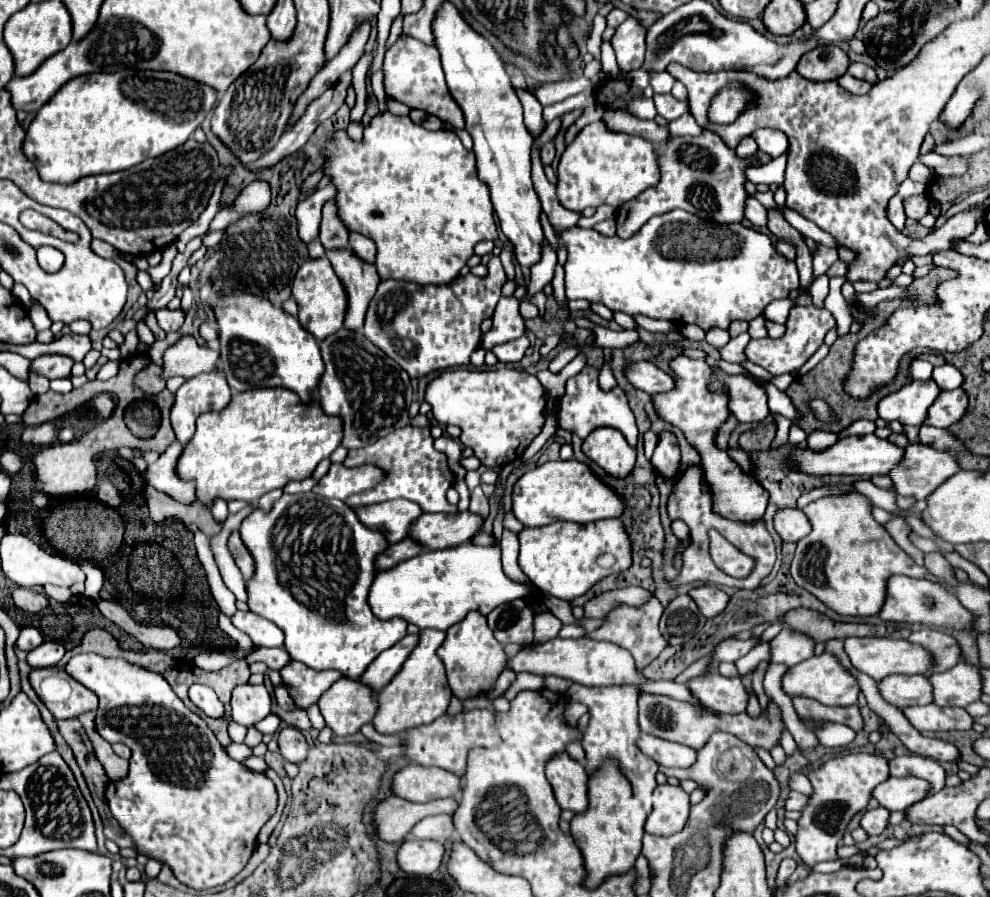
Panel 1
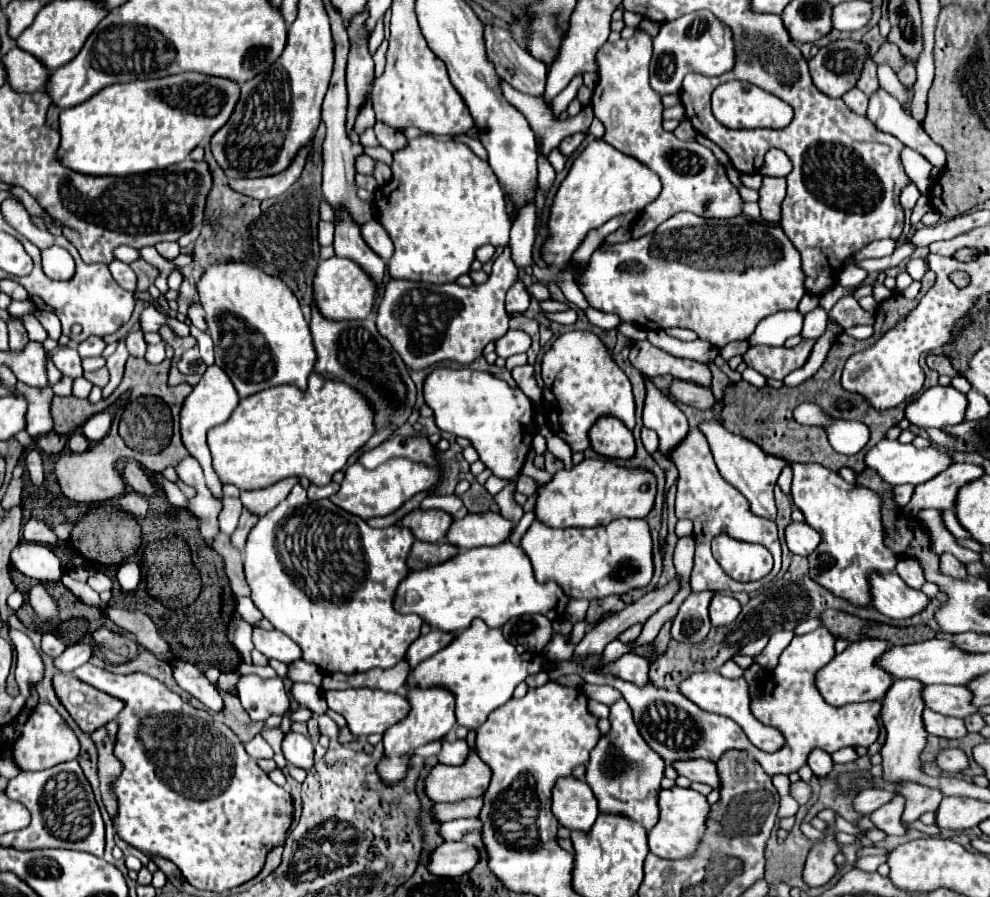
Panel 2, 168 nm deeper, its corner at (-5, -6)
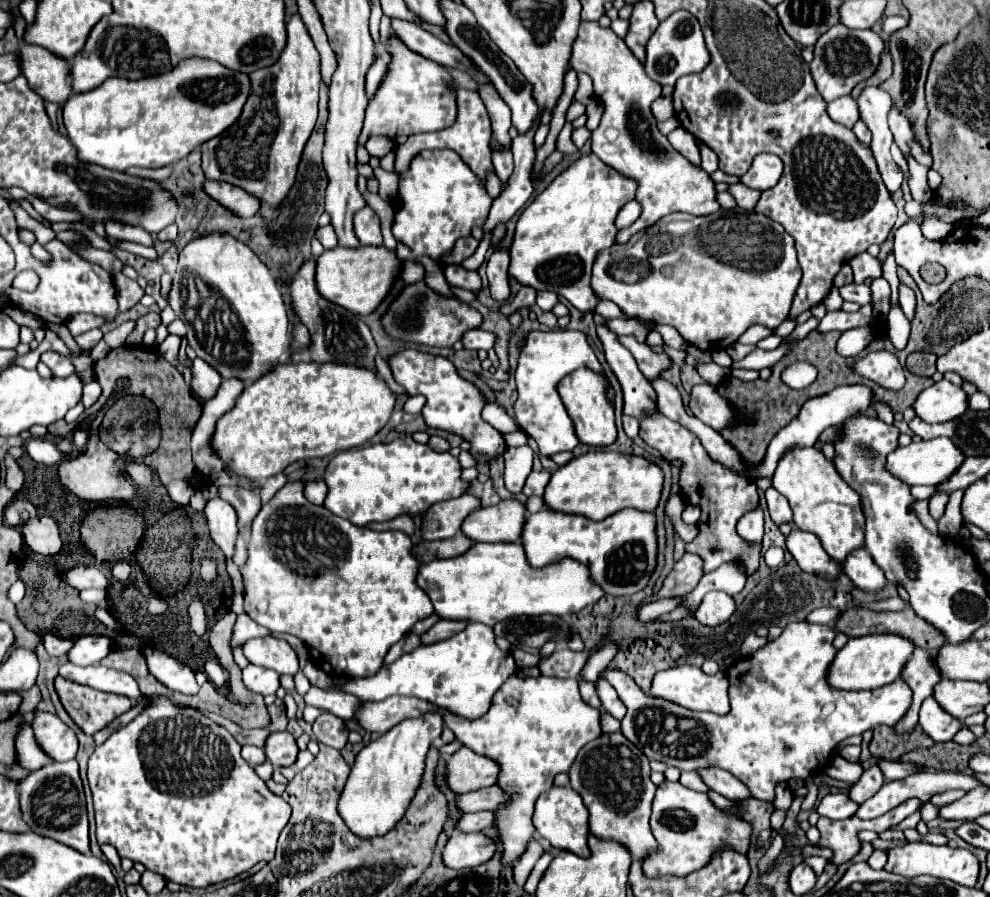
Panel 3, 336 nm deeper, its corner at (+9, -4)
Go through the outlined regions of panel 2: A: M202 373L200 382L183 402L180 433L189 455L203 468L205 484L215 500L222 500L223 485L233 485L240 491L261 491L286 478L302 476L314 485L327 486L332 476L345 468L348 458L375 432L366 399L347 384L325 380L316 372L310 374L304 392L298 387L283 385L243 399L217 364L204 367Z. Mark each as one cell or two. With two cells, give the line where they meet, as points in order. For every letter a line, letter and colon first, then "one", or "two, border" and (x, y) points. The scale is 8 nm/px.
A: two, border (241, 399), (227, 419), (206, 433), (210, 462), (222, 485)

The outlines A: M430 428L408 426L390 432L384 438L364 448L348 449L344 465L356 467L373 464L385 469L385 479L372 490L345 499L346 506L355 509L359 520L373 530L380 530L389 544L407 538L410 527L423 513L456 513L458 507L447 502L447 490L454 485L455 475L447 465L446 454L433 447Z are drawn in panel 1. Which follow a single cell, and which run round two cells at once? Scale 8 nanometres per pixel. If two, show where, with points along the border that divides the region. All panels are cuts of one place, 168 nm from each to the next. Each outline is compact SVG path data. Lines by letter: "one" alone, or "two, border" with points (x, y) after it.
A: two, border (355, 509), (362, 505), (365, 506), (388, 499), (405, 498), (414, 501), (424, 512)

